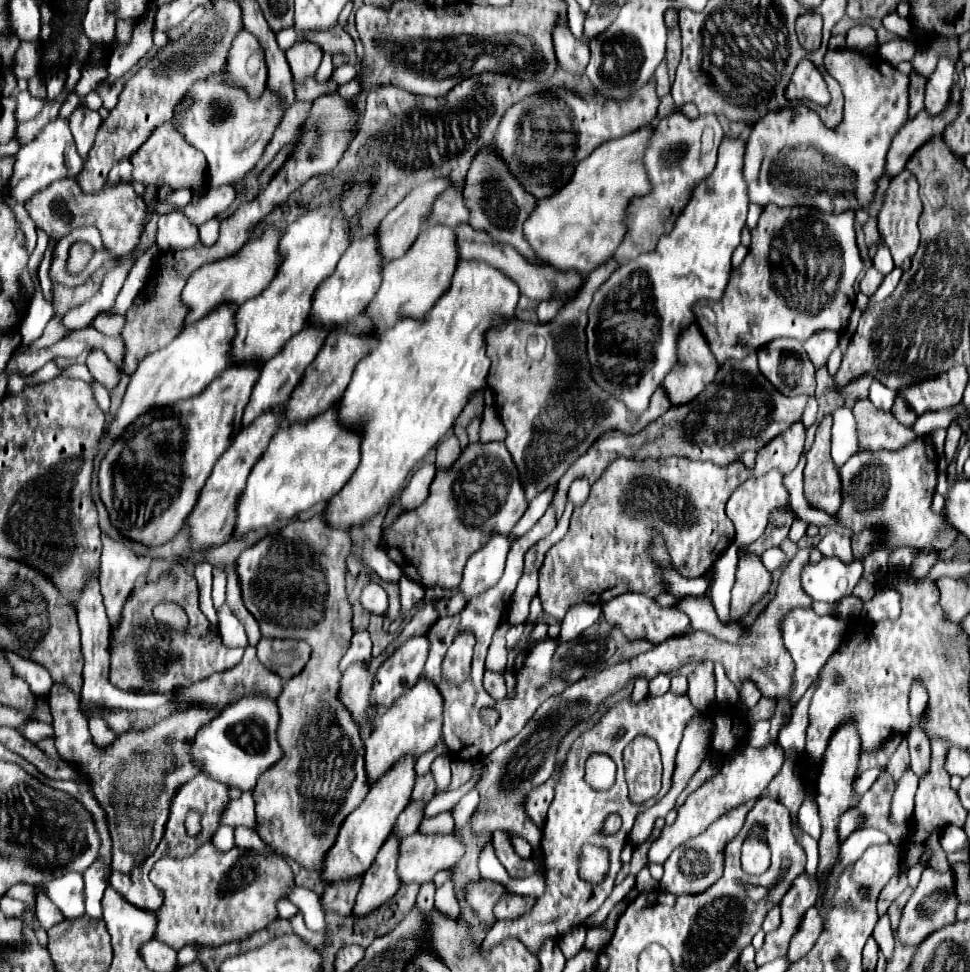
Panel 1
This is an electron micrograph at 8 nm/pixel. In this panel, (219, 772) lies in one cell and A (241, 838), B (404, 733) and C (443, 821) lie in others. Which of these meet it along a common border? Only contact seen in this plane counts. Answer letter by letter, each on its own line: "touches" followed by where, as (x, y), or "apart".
A: apart
B: apart
C: apart

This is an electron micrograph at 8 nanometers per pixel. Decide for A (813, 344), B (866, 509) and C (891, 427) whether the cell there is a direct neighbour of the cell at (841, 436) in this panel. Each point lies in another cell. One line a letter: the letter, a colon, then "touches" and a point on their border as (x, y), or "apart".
A: apart
B: touches (848, 459)
C: touches (857, 431)

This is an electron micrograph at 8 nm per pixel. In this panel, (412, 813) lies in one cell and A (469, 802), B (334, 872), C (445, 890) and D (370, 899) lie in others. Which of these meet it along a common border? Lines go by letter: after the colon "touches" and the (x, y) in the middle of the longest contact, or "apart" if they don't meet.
A: apart
B: touches (399, 814)
C: apart
D: touches (399, 834)

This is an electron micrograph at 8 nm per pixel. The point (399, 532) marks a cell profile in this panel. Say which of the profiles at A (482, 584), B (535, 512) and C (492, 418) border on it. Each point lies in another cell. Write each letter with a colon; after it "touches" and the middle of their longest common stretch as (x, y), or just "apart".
A: touches (476, 551)
B: touches (520, 517)
C: touches (490, 442)

